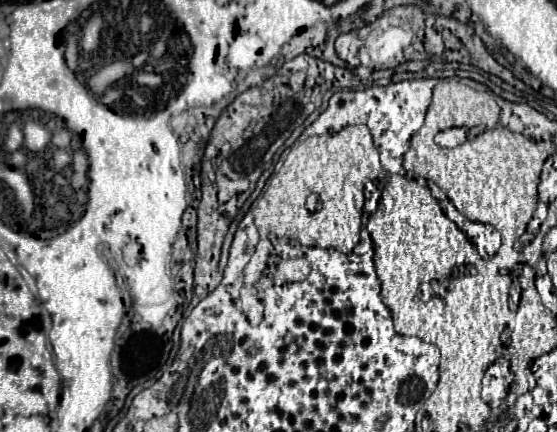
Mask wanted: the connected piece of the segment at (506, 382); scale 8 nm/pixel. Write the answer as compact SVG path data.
M503 357L498 358L485 371L482 380L482 397L491 409L498 409L504 401L513 381L510 365Z

